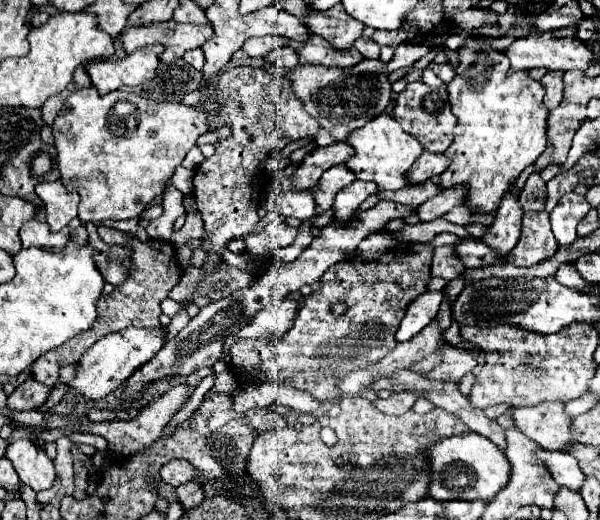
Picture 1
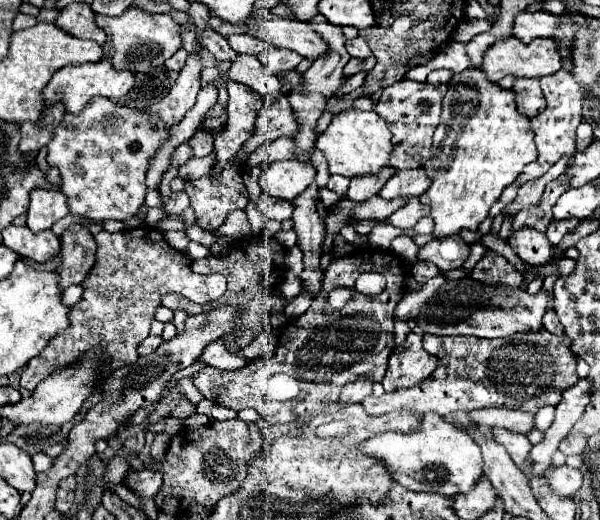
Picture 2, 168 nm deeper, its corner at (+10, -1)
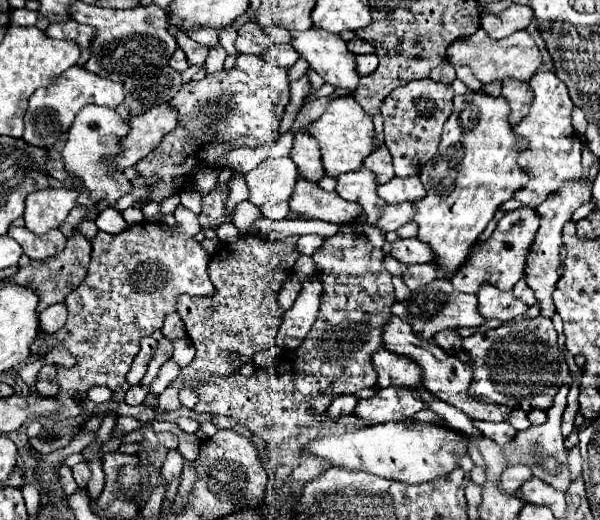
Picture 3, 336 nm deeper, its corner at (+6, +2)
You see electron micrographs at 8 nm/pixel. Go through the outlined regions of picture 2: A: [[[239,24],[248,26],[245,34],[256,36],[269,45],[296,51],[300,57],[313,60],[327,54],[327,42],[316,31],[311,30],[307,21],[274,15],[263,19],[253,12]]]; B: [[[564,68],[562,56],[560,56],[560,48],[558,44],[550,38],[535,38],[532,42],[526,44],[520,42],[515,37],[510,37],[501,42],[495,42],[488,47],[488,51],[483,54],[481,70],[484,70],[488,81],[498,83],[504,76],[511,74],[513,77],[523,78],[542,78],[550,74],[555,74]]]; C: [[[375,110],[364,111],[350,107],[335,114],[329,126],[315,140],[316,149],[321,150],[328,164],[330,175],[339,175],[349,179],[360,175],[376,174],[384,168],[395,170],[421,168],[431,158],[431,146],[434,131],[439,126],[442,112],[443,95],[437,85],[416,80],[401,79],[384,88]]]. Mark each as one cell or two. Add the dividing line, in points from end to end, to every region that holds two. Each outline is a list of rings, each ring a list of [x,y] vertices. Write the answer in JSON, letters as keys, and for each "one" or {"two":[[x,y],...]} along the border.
{"A":"one","B":"one","C":{"two":[[375,110],[386,123],[391,134],[392,151],[389,157],[389,164],[391,166]]}}

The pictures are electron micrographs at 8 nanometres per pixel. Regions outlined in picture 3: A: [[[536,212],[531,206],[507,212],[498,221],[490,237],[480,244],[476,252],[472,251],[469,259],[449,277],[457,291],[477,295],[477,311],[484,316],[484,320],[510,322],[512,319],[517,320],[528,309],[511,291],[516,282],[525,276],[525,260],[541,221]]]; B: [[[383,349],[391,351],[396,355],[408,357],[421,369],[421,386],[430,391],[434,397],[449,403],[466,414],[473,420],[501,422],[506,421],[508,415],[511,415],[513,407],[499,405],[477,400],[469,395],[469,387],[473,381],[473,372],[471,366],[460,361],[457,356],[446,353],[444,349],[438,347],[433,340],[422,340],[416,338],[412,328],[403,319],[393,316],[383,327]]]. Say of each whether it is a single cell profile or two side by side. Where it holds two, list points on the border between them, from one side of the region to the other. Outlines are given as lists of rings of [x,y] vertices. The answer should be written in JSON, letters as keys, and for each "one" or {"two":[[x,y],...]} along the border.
{"A":{"two":[[510,291],[500,290],[490,283],[485,283],[479,288],[477,294]]},"B":"one"}

